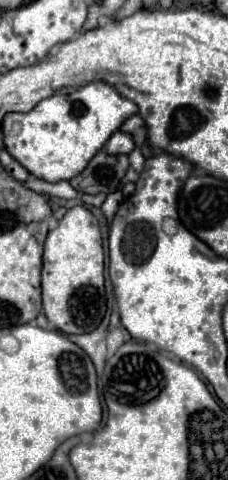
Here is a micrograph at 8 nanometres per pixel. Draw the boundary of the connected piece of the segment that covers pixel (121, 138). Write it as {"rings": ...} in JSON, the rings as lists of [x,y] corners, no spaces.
{"rings":[[[122,130],[114,132],[106,144],[108,154],[130,154],[132,150],[134,150],[134,138],[132,134],[124,134]]]}

